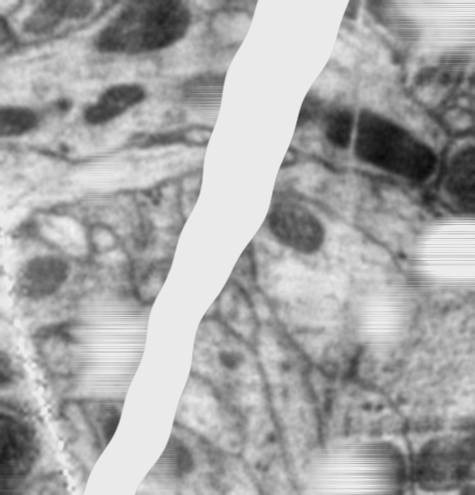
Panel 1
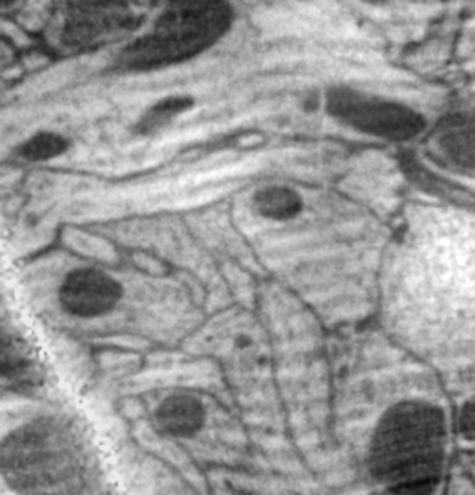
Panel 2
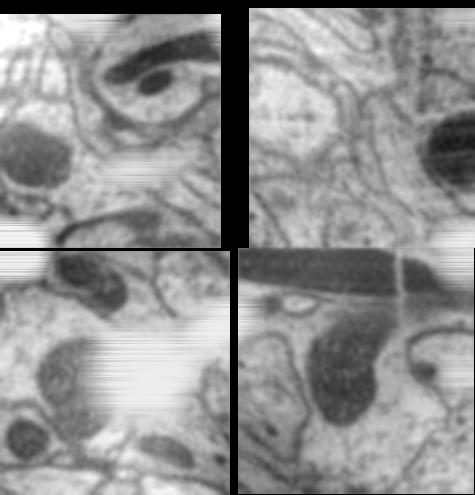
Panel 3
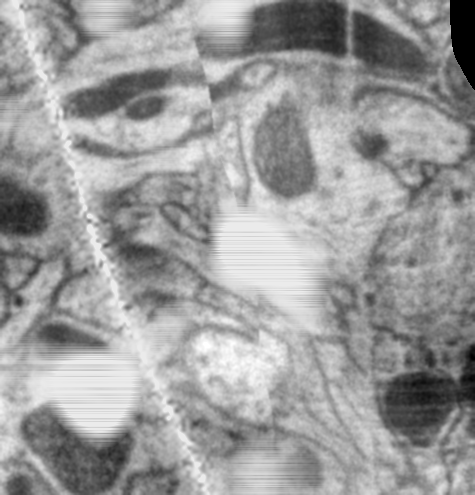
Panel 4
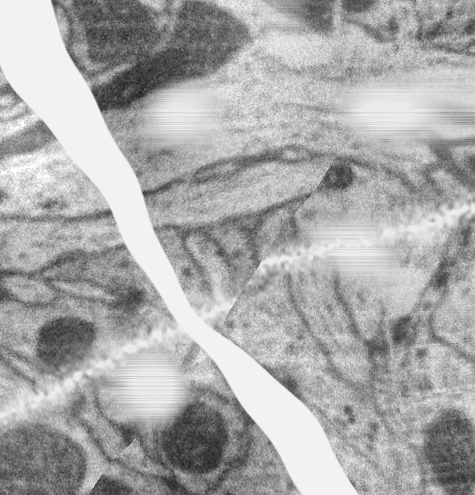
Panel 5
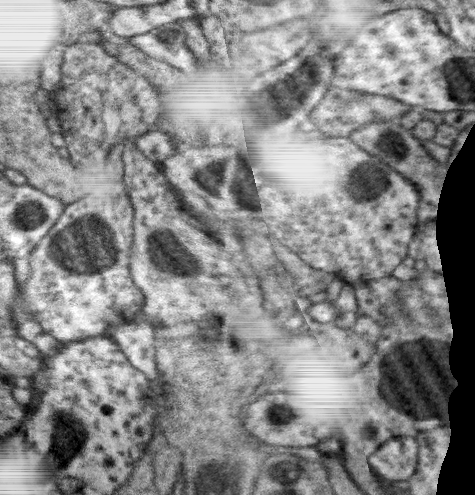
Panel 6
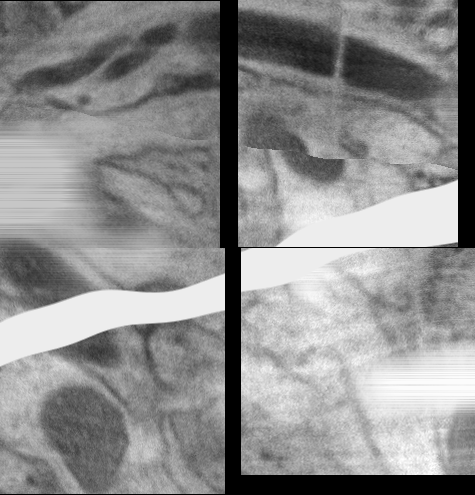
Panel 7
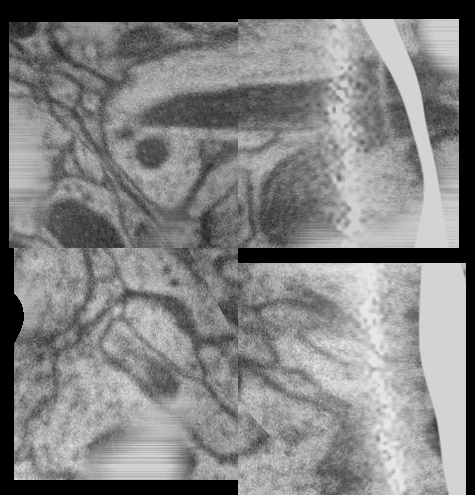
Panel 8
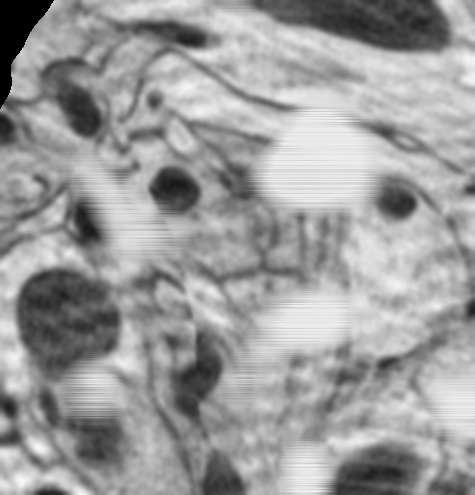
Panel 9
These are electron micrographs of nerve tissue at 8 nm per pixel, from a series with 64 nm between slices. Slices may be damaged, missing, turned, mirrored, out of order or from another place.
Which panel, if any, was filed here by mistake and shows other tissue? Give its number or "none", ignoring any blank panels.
6

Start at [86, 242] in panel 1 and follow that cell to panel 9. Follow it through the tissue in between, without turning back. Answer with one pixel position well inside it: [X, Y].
[175, 131]

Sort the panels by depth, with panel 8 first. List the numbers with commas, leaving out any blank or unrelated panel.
8, 3, 4, 7, 1, 2, 9, 5

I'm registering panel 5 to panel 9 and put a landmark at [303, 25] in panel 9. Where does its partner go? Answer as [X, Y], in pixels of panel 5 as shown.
[143, 95]

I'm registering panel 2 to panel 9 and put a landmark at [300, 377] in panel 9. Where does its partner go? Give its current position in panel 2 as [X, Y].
[287, 374]

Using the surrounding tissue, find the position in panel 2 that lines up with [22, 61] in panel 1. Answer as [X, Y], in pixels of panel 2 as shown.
[62, 76]

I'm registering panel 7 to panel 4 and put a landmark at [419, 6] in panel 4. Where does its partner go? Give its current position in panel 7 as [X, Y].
[434, 35]

